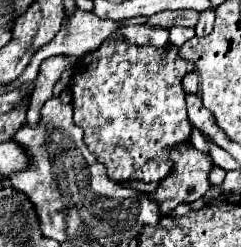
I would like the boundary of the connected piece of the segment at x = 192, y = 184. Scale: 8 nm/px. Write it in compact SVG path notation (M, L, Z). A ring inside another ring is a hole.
M185 142L185 144L177 144L169 150L169 158L173 162L173 168L171 172L159 182L159 186L149 192L149 200L157 202L159 204L159 210L163 216L167 216L175 206L179 204L193 204L195 200L199 200L207 190L209 190L209 172L213 168L213 160L209 154L197 150L191 142Z

